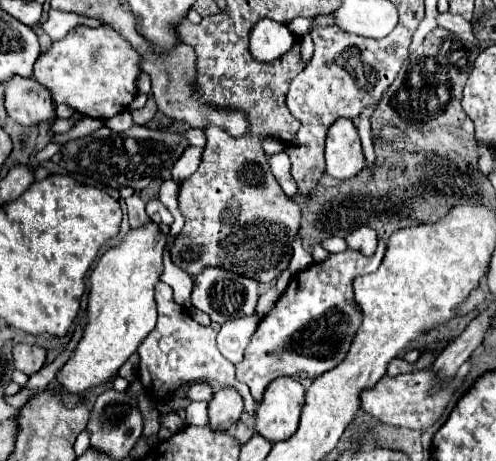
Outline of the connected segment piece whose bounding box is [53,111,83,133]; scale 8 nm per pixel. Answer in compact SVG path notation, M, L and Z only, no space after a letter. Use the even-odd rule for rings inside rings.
M75 111L73 117L69 117L69 119L57 119L55 125L53 125L53 129L55 129L55 133L67 133L69 129L75 127L75 121L79 121L79 119L83 119L83 115Z

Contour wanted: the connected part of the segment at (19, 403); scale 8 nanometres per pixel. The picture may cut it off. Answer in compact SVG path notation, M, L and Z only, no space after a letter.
M23 389L23 391L19 391L17 395L13 395L13 397L3 397L11 407L15 407L15 409L19 409L19 407L23 407L25 403L27 403L27 399L31 397L31 395L35 395L37 391L27 391L27 389Z

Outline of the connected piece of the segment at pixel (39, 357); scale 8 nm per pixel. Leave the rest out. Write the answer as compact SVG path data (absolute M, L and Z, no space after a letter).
M19 343L13 347L13 359L15 367L27 375L37 373L45 365L47 349L37 343Z

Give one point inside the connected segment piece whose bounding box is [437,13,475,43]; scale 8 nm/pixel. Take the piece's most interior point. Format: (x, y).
(454, 23)

